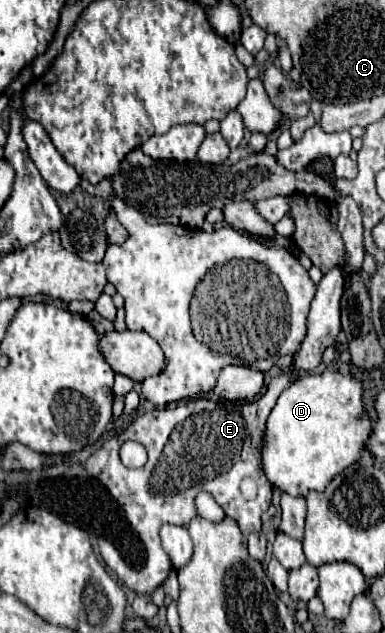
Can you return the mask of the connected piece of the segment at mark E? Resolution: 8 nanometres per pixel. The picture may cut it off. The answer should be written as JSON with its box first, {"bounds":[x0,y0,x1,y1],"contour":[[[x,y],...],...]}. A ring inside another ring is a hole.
{"bounds":[86,196,366,594],"contour":[[[350,196],[338,200],[338,230],[346,244],[346,264],[344,268],[334,268],[324,274],[312,300],[306,320],[306,336],[298,352],[294,354],[292,368],[282,372],[280,376],[274,376],[268,384],[266,394],[262,394],[256,402],[212,402],[206,398],[188,400],[186,406],[176,406],[176,414],[174,408],[148,410],[126,428],[120,440],[104,442],[104,446],[86,460],[86,470],[110,490],[114,500],[130,518],[132,530],[142,530],[142,546],[134,546],[134,550],[130,550],[132,556],[122,556],[120,550],[100,550],[104,562],[134,592],[150,594],[168,578],[172,562],[160,546],[158,532],[162,524],[186,526],[196,516],[194,496],[200,490],[212,492],[220,508],[238,522],[246,536],[252,532],[260,532],[260,516],[272,502],[272,484],[264,476],[262,468],[262,440],[268,414],[276,406],[282,390],[288,388],[302,372],[314,370],[322,362],[322,352],[328,346],[336,346],[336,336],[340,332],[340,296],[344,278],[348,270],[360,270],[366,254],[362,214],[358,204],[354,204]],[[124,440],[136,440],[146,448],[146,466],[132,470],[120,462],[118,446]],[[242,480],[254,482],[256,494],[252,494],[250,500],[246,500],[240,492]]]}

